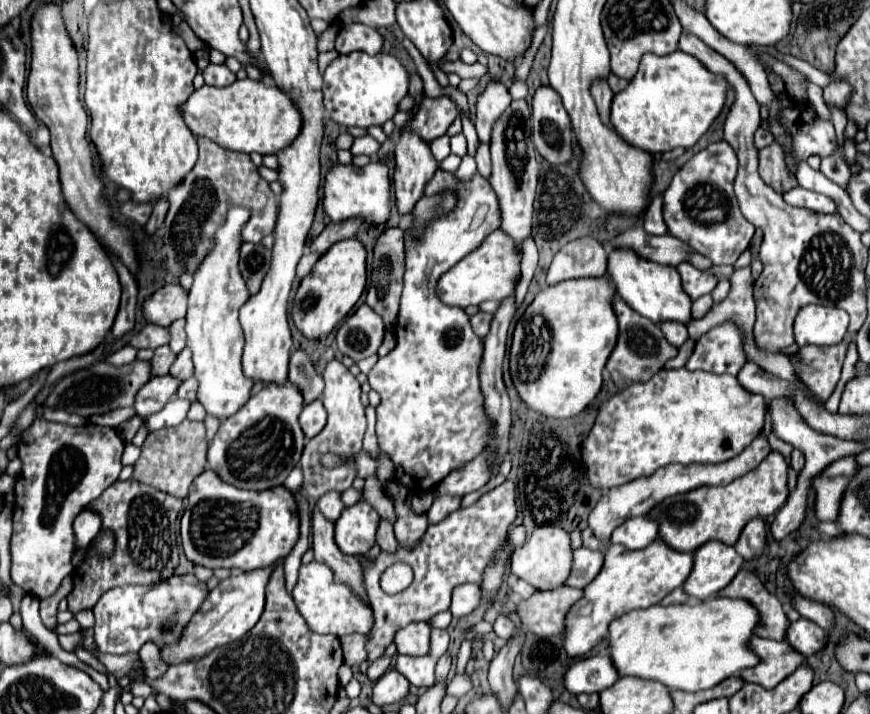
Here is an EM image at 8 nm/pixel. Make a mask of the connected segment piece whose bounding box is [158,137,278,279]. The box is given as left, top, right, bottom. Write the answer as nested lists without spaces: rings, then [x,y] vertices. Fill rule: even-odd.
[[[198,137],[198,149],[200,157],[194,169],[176,189],[166,195],[170,207],[162,229],[158,229],[158,237],[166,249],[164,269],[176,279],[182,273],[198,271],[198,263],[206,259],[206,251],[214,247],[214,235],[226,221],[226,211],[230,207],[250,209],[250,219],[242,227],[242,243],[260,243],[262,237],[272,233],[278,215],[278,203],[268,187],[268,181],[258,175],[256,165],[246,153],[222,149],[204,137]]]

